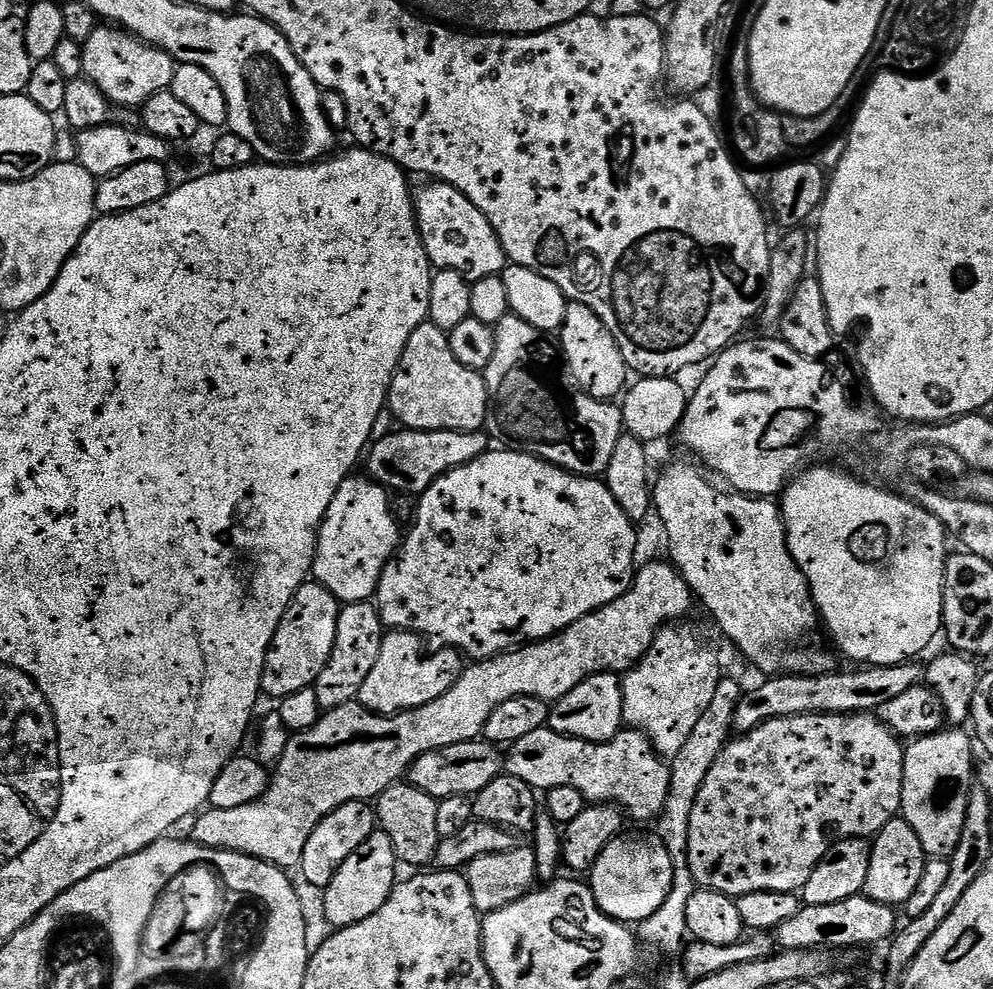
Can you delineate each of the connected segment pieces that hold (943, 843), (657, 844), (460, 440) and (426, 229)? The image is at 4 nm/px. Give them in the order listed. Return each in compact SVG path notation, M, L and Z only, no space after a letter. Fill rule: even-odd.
M941 730L913 739L904 750L900 812L914 834L918 834L918 842L922 842L922 850L928 858L952 857L958 838L962 838L966 808L970 806L974 787L972 779L976 776L976 756L972 753L974 740L965 732Z
M622 834L616 837L603 848L602 854L596 859L589 873L588 885L596 904L609 917L623 924L637 924L654 914L664 904L672 888L673 866L666 846L657 838L657 835L636 837L628 835Z
M393 430L382 442L372 444L366 456L367 475L385 489L409 492L419 497L439 476L478 458L489 451L490 440L483 431L478 432L414 432ZM372 452L372 453L371 453ZM393 488L393 489L392 489Z
M428 182L421 192L417 191L414 196L416 205L416 225L420 227L420 237L424 243L424 249L433 269L454 270L466 277L469 282L475 282L482 278L500 276L506 267L504 247L496 237L496 232L472 203L465 198L454 186L443 182Z

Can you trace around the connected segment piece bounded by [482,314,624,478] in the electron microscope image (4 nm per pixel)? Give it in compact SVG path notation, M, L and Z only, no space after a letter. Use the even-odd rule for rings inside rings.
M511 314L503 316L495 324L494 354L482 369L488 391L487 431L493 441L501 440L504 443L501 445L505 449L536 456L547 464L573 472L575 476L603 477L605 470L610 466L610 458L614 458L614 446L618 446L618 438L624 432L623 411L615 403L595 400L585 392L579 390L567 392L563 382L560 381L562 360L558 355L557 345L553 341L551 344L548 340L551 339L545 333Z

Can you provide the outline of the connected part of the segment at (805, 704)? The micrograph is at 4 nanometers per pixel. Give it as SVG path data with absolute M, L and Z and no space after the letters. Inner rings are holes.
M916 662L891 664L890 666L864 666L861 672L823 672L820 676L801 676L799 674L780 674L768 678L763 687L743 694L734 710L732 727L743 734L754 730L762 722L770 722L779 716L805 716L806 714L851 714L854 712L875 713L886 702L894 702L906 694L906 690L917 687L922 680L921 665Z

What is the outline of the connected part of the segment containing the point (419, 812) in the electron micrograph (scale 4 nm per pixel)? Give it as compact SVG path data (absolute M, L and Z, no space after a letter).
M407 782L391 784L374 801L379 831L390 838L394 854L401 865L409 864L412 870L431 865L442 837L438 834L438 801L436 797L418 790Z

